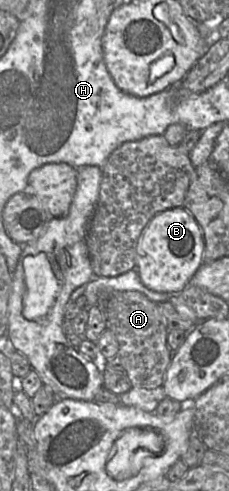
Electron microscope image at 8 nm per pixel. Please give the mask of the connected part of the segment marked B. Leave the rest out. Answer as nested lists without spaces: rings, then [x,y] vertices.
[[[177,207],[156,214],[143,229],[137,244],[136,270],[143,284],[160,293],[179,293],[203,264],[204,239],[194,217]]]

